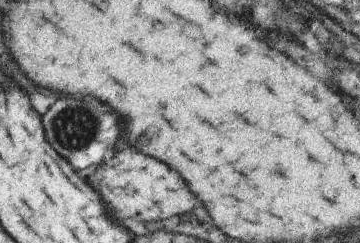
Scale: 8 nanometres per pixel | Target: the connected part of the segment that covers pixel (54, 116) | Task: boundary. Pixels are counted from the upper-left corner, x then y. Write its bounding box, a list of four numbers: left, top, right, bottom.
[41,97,119,169]

